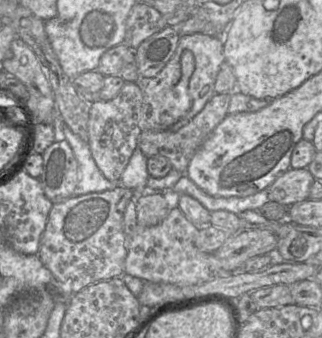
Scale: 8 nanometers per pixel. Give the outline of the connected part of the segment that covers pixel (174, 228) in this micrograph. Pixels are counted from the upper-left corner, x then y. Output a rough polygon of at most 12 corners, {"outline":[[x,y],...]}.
{"outline":[[179,207],[128,240],[125,274],[192,286],[258,272],[274,254],[220,271]]}

